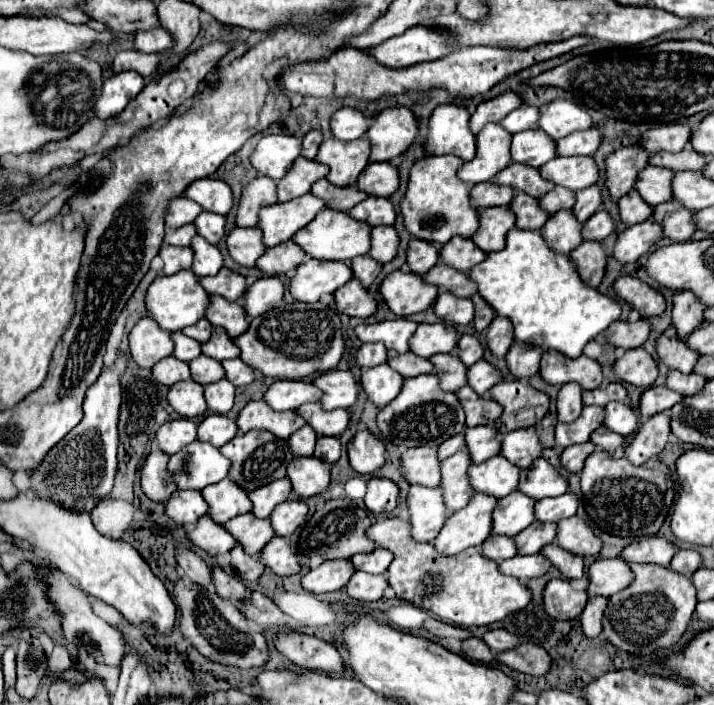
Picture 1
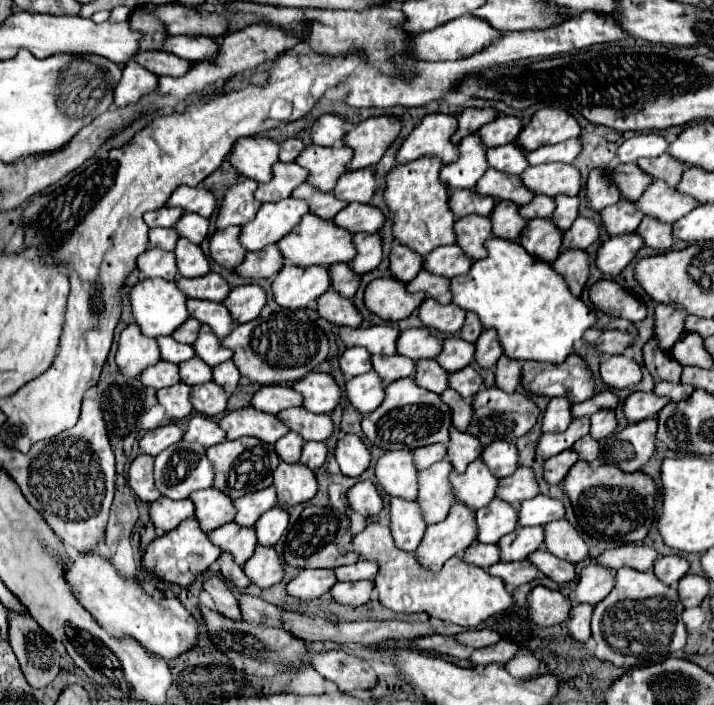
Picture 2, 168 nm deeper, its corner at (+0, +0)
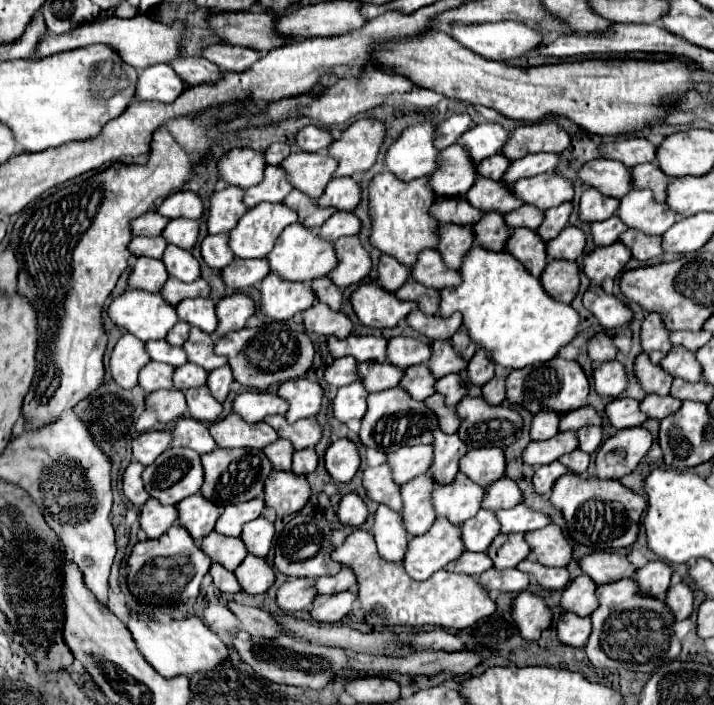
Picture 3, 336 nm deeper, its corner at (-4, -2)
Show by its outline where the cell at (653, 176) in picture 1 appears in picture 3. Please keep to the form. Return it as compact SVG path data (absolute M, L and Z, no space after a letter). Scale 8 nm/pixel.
M611 159L591 161L579 171L579 177L583 179L583 183L615 199L625 197L633 189L631 171L625 169L625 165L621 165L619 161L611 161Z

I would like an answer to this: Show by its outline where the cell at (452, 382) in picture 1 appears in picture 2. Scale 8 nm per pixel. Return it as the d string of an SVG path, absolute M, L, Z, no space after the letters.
M421 359L417 361L417 371L413 375L415 383L427 391L443 393L447 389L447 373L435 359Z

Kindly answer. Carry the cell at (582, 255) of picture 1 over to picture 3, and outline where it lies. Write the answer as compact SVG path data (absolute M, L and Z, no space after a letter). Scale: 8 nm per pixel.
M553 259L545 267L541 283L551 297L563 303L571 303L579 291L579 265L575 261Z

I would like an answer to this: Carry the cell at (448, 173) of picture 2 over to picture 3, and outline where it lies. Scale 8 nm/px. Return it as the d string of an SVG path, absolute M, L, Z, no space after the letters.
M455 143L439 153L439 167L429 179L439 197L461 197L477 181L477 165L465 147Z

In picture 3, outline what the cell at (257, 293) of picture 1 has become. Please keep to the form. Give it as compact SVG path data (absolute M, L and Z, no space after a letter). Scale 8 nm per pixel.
M233 293L229 297L223 297L217 303L217 333L227 335L231 331L243 329L247 325L247 319L255 313L255 309L255 301L245 293Z

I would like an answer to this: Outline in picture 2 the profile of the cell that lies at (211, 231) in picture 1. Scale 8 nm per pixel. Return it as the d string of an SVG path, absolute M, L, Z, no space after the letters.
M183 213L181 219L175 225L175 231L177 231L179 237L185 237L191 243L199 245L207 237L207 227L209 227L209 221L207 219L201 219L201 215Z

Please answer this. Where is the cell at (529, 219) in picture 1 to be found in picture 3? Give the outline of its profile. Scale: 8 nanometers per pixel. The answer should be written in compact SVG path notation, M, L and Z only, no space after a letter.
M485 213L485 217L477 225L473 225L473 231L477 243L491 251L505 249L511 235L511 227L505 223L505 215L501 213Z

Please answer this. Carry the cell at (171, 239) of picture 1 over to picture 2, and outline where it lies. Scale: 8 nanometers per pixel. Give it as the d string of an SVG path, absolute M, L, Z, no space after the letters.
M173 227L169 229L151 229L149 231L149 243L153 247L159 247L159 249L165 249L165 251L173 251L175 243L177 243L177 233Z

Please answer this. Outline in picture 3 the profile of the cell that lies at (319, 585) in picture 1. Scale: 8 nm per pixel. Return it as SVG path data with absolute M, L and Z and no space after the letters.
M287 579L277 591L277 603L283 611L303 611L315 601L317 591L313 589L313 579Z

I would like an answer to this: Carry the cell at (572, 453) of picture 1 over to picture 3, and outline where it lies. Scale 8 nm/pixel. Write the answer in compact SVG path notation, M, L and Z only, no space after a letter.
M553 461L549 465L541 465L535 469L535 477L533 477L533 485L535 485L535 491L541 493L541 495L551 495L551 489L555 485L555 481L565 475L569 469L565 469L563 463L559 461Z

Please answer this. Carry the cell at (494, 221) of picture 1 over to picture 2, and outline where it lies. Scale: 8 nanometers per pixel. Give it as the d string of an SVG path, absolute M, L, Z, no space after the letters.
M467 215L455 221L453 225L457 245L469 259L483 259L487 255L483 243L491 237L491 219L481 215Z

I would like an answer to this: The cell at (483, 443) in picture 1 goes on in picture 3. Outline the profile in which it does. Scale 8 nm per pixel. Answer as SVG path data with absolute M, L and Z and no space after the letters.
M439 429L433 435L435 435L435 443L433 443L435 459L431 473L437 483L445 485L453 481L455 475L459 473L459 461L467 453L467 445L457 435L447 435Z

